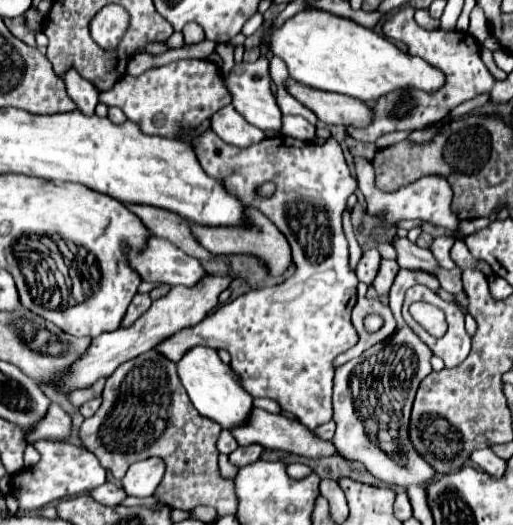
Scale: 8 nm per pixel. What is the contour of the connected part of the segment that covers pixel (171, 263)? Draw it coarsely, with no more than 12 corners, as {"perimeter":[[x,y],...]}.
{"perimeter":[[166,239],[130,253],[148,283],[194,287],[208,275]]}

